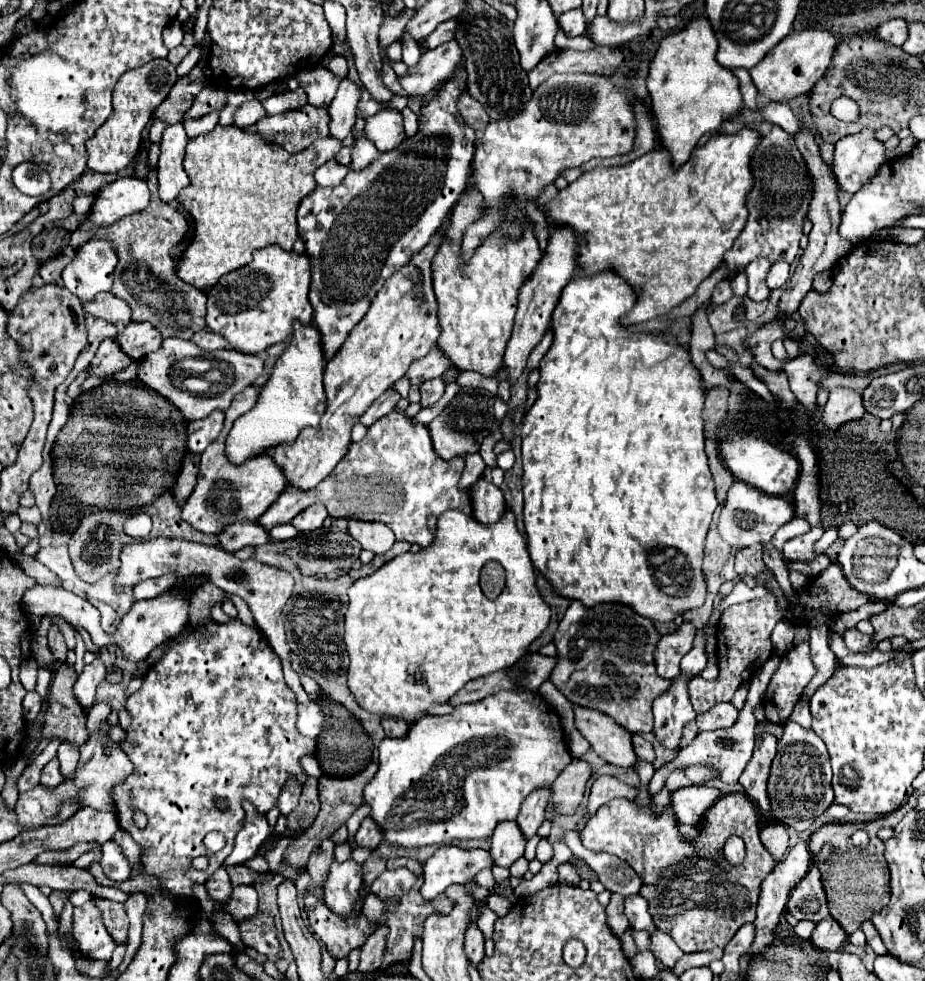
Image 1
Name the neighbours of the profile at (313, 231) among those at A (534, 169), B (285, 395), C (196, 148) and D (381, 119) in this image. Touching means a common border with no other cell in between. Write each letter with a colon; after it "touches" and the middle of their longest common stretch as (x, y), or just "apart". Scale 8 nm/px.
A: touches (473, 157)
B: touches (321, 339)
C: touches (298, 208)
D: touches (394, 148)

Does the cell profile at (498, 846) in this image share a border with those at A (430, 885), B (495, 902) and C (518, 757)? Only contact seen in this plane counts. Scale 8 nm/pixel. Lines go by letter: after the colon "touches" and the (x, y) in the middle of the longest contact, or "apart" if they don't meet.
A: touches (491, 856)
B: apart
C: touches (498, 822)

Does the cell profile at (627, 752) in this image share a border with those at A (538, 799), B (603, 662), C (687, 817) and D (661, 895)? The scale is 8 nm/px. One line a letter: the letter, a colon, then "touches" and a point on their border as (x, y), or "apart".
A: apart
B: touches (606, 715)
C: apart
D: apart

